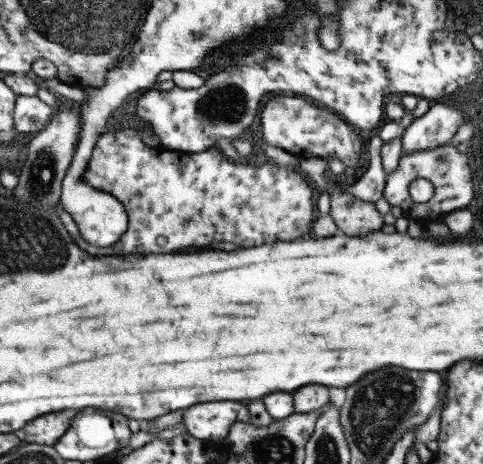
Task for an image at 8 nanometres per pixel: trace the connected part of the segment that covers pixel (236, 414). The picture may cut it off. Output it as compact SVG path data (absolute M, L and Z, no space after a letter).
M212 402L190 408L185 426L198 439L220 443L226 442L236 422L250 422L250 418L250 408L240 402Z

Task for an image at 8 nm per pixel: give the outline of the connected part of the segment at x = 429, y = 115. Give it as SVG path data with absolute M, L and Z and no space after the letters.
M437 103L435 106L432 106L424 116L415 118L411 124L405 128L404 134L401 136L402 154L448 145L454 134L458 132L460 124L464 124L464 120L466 120L466 116L460 108Z

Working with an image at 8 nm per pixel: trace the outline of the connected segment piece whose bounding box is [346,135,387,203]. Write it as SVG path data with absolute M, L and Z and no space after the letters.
M376 135L372 138L368 146L368 154L370 154L368 170L356 184L347 188L346 192L373 203L383 197L385 181L387 180L380 155L383 144L384 142L379 136Z

